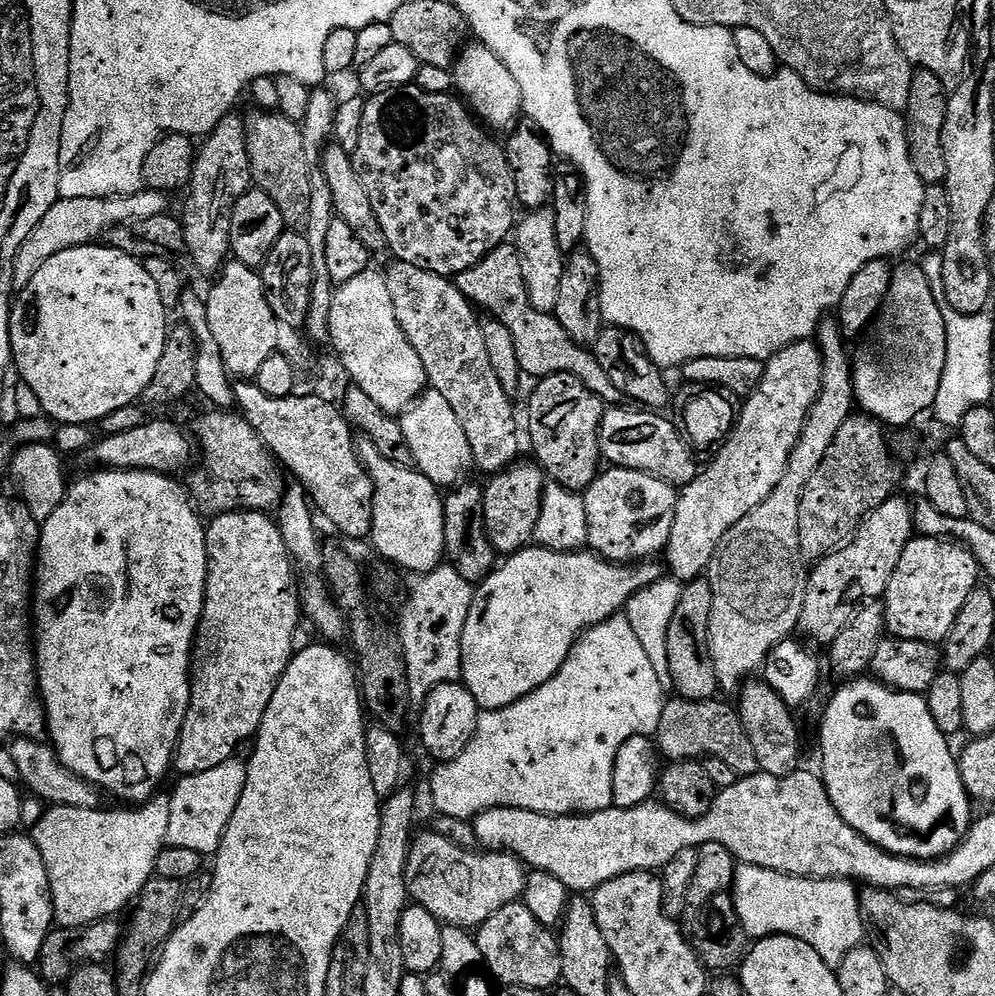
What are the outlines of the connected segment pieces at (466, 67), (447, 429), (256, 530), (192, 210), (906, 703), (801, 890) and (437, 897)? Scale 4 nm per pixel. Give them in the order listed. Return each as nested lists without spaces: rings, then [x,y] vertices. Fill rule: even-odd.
[[[479,42],[473,43],[473,45],[473,48],[465,47],[456,57],[455,91],[463,97],[467,107],[489,129],[508,127],[511,129],[517,123],[517,121],[515,122],[516,115],[519,117],[522,112],[522,94],[518,90],[518,82],[514,82],[514,74],[510,74],[510,70],[506,70],[506,62],[502,62],[502,58],[498,58],[498,54],[494,54]]]
[[[431,390],[425,391],[420,399],[399,417],[402,434],[406,434],[406,443],[414,453],[414,467],[430,482],[434,482],[441,490],[451,489],[461,483],[464,471],[473,467],[470,438],[466,438],[466,430],[462,430],[462,422],[458,422],[458,414],[450,407],[450,402],[442,398],[442,394]]]
[[[237,510],[234,512],[221,512],[211,523],[206,528],[208,533],[208,589],[204,591],[204,615],[200,617],[200,627],[196,633],[192,650],[190,706],[180,731],[180,741],[176,743],[174,757],[174,768],[175,771],[178,770],[177,773],[180,776],[202,774],[202,770],[214,770],[214,766],[222,766],[222,762],[233,759],[239,753],[236,751],[239,750],[240,744],[246,743],[247,740],[249,743],[255,737],[256,731],[262,726],[266,706],[270,706],[270,698],[274,698],[274,690],[278,690],[278,682],[284,671],[287,670],[288,663],[292,661],[294,655],[292,643],[296,640],[296,627],[300,624],[300,616],[302,620],[302,596],[300,600],[300,592],[296,589],[297,569],[294,567],[291,554],[287,552],[277,521],[271,515],[263,512]]]
[[[236,115],[224,116],[216,129],[209,132],[199,145],[192,182],[186,192],[188,201],[185,202],[182,213],[187,259],[192,259],[209,278],[215,277],[229,259],[228,235],[230,222],[234,218],[234,206],[238,198],[242,198],[242,194],[246,194],[253,187],[244,116]]]
[[[852,678],[841,684],[844,685],[829,698],[828,705],[824,708],[824,721],[820,724],[820,764],[824,767],[822,779],[830,794],[830,802],[834,802],[838,814],[842,814],[842,818],[847,824],[854,826],[858,834],[896,856],[908,856],[912,860],[937,860],[940,856],[953,852],[964,841],[974,823],[974,804],[960,777],[960,766],[954,752],[952,756],[952,748],[948,745],[951,744],[949,737],[938,730],[934,723],[934,714],[930,714],[927,699],[919,692],[897,692],[894,688],[887,688],[875,678]]]
[[[740,864],[736,869],[735,892],[734,911],[753,941],[763,940],[766,936],[793,936],[806,942],[806,946],[814,946],[833,970],[839,969],[850,950],[865,943],[866,925],[860,913],[860,892],[851,880],[813,880],[806,876],[788,876],[785,872],[766,870],[753,864]]]
[[[425,830],[413,839],[412,847],[408,849],[404,877],[409,897],[430,910],[441,924],[475,930],[490,918],[490,914],[502,910],[502,906],[517,903],[523,897],[528,872],[525,864],[511,852],[459,848],[438,833]]]

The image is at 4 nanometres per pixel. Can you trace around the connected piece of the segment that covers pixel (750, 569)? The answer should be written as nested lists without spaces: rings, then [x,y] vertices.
[[[826,318],[816,329],[814,343],[819,346],[822,354],[822,390],[812,404],[806,426],[792,451],[786,474],[782,482],[774,486],[770,498],[766,498],[762,506],[750,510],[750,514],[746,514],[746,518],[742,518],[742,522],[738,522],[738,526],[734,526],[728,531],[726,538],[722,538],[718,550],[714,550],[714,558],[706,573],[710,590],[714,590],[714,610],[710,610],[708,645],[710,658],[714,658],[714,670],[718,674],[721,693],[739,693],[745,681],[763,669],[774,646],[789,639],[800,627],[810,564],[804,559],[798,538],[798,510],[802,506],[802,494],[806,494],[806,486],[810,486],[810,478],[814,478],[814,470],[822,466],[822,458],[826,458],[826,450],[830,450],[834,442],[834,434],[842,430],[842,426],[854,415],[854,409],[857,407],[852,381],[854,360],[851,355],[848,357],[847,342],[849,343],[844,329],[840,327],[839,319]]]

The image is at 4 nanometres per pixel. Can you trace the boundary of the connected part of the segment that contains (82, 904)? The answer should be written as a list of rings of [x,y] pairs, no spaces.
[[[157,794],[143,806],[133,807],[132,812],[104,812],[100,808],[82,810],[52,806],[48,813],[30,832],[33,842],[46,862],[46,870],[52,887],[54,920],[62,928],[82,928],[99,920],[115,917],[128,903],[139,897],[146,882],[153,879],[158,854],[168,843],[166,830],[170,826],[171,795]]]

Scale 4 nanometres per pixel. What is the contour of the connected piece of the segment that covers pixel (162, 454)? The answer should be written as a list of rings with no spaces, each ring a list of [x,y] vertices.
[[[148,418],[142,426],[134,426],[134,430],[126,430],[126,434],[103,435],[97,439],[90,455],[100,463],[97,465],[101,469],[119,468],[121,472],[180,474],[176,472],[182,471],[183,468],[193,467],[192,444],[194,448],[194,440],[189,433],[188,436],[172,420]]]

